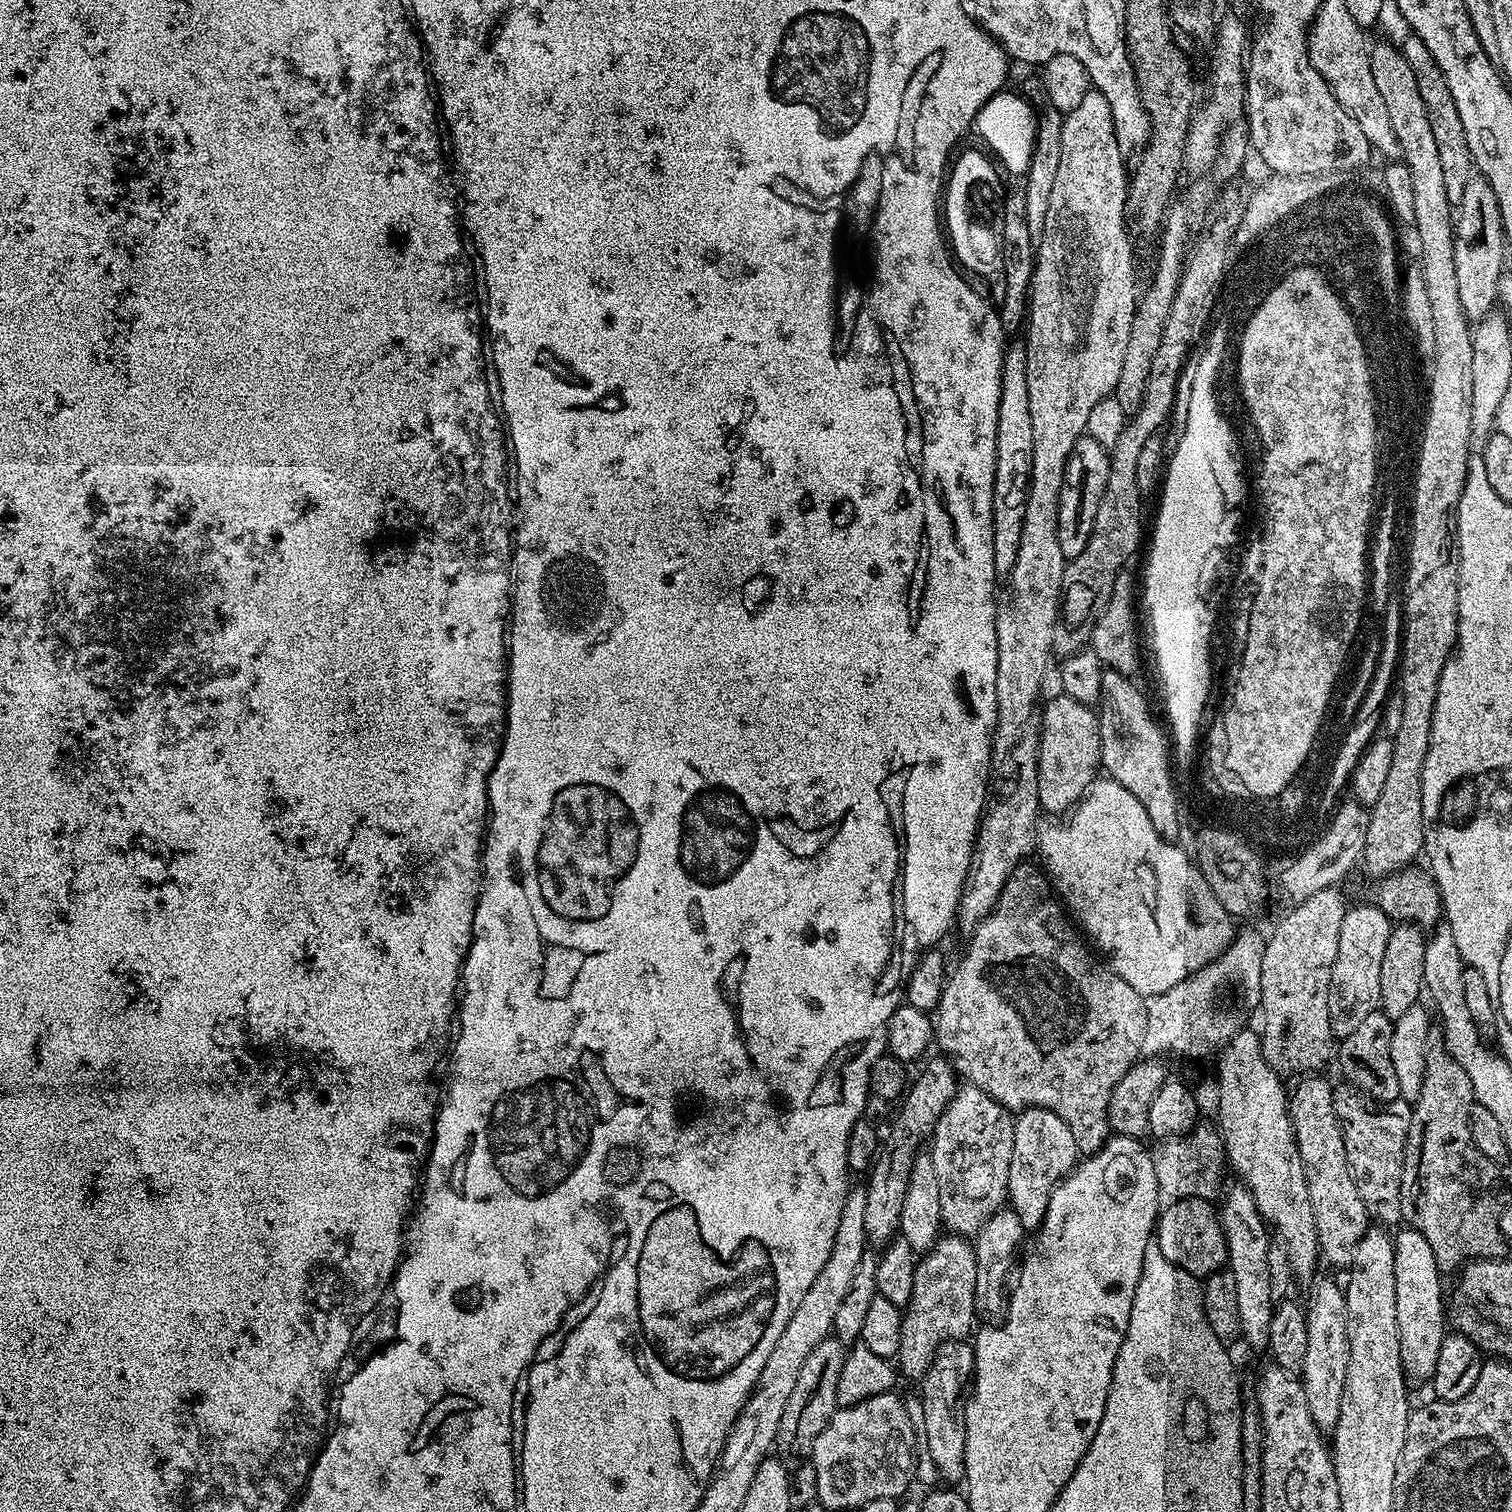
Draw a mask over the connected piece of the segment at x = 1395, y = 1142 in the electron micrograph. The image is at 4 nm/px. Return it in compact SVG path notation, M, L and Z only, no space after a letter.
M1351 1086L1343 1087L1337 1087L1333 1091L1332 1101L1334 1102L1334 1114L1338 1118L1340 1129L1344 1135L1348 1169L1351 1170L1354 1182L1358 1186L1358 1194L1368 1205L1368 1214L1373 1221L1384 1226L1396 1223L1396 1225L1399 1225L1404 1220L1404 1207L1400 1201L1400 1191L1402 1190L1402 1170L1400 1165L1404 1158L1405 1117L1400 1117L1396 1112L1388 1112L1392 1110L1381 1106L1377 1101L1369 1100L1367 1096L1363 1096L1361 1092L1356 1091Z

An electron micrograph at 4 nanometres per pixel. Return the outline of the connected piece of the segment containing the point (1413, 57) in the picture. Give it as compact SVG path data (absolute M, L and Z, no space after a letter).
M1411 34L1405 36L1402 51L1406 62L1410 62L1414 70L1414 78L1418 78L1418 94L1422 94L1422 102L1426 102L1430 130L1434 130L1434 138L1438 141L1438 158L1442 162L1442 179L1446 182L1446 198L1454 206L1459 206L1462 202L1462 190L1466 190L1466 182L1474 174L1470 146L1466 146L1466 130L1462 130L1462 118L1458 118L1458 106L1454 106L1450 86L1446 86L1446 78L1434 62L1434 54L1430 54L1422 38Z

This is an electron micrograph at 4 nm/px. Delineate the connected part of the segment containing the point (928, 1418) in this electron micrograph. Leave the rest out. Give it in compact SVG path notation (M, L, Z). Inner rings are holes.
M951 1340L938 1349L930 1370L926 1370L923 1380L918 1384L920 1408L924 1411L922 1430L926 1434L926 1446L930 1450L933 1469L944 1482L960 1482L964 1479L966 1454L964 1401L975 1366L975 1347L968 1340Z

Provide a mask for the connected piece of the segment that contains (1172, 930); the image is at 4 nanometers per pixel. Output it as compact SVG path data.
M1098 778L1088 788L1088 793L1081 798L1079 804L1063 817L1064 825L1047 824L1047 822L1039 825L1036 834L1036 847L1038 856L1044 859L1043 871L1046 873L1053 889L1058 893L1059 899L1070 909L1071 915L1078 921L1079 927L1088 931L1087 939L1091 941L1097 949L1101 948L1108 957L1107 963L1112 971L1117 972L1126 982L1130 982L1130 986L1134 986L1134 990L1138 990L1138 994L1145 998L1149 996L1158 996L1171 987L1178 985L1186 977L1194 974L1198 970L1215 960L1226 947L1226 942L1231 941L1234 936L1232 930L1233 921L1227 912L1216 900L1214 890L1210 890L1210 886L1206 882L1206 878L1200 872L1200 869L1190 859L1190 856L1184 852L1179 843L1173 842L1171 839L1161 836L1158 830L1154 830L1154 822L1150 822L1150 818L1146 815L1142 802L1138 802L1138 798L1134 798L1134 794L1130 794L1130 790L1126 790L1126 786L1122 786L1117 780L1111 778Z

